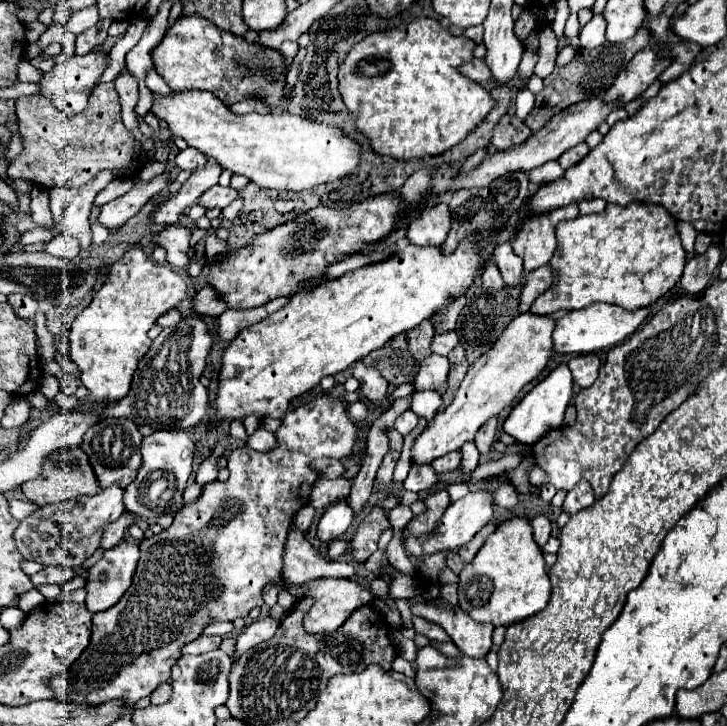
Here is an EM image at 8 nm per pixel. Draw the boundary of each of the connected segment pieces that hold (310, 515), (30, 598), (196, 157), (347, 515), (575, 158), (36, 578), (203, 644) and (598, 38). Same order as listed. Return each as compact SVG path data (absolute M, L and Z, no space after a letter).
M308 504L308 506L302 508L302 512L298 512L298 516L294 518L294 526L306 534L308 528L310 528L310 524L312 524L312 520L314 520L314 516L316 516L316 510Z
M32 588L32 590L26 592L24 596L20 596L20 604L18 604L18 608L24 610L24 612L28 614L30 610L34 610L36 606L40 606L40 604L44 604L44 602L46 602L46 598L44 598L36 588Z
M188 146L188 148L184 148L184 150L180 150L180 152L176 154L176 164L178 164L182 170L196 170L198 166L204 164L204 158L206 158L206 156L204 156L200 150Z
M338 502L338 504L330 506L318 522L318 532L316 532L318 538L326 544L332 542L334 538L342 536L348 530L352 518L354 518L352 508L346 502Z
M582 142L582 144L578 144L578 146L570 148L570 150L566 150L566 152L558 158L558 162L560 162L560 166L562 166L562 168L570 168L570 166L578 164L578 162L588 154L588 152L590 152L588 144L586 144L586 142Z
M46 566L40 572L32 574L30 578L32 578L34 586L38 588L42 584L58 584L58 586L62 586L72 576L76 576L76 572L72 568L66 568L66 566Z
M200 636L194 642L186 644L182 648L182 654L204 654L204 652L216 650L220 646L220 642L222 642L220 636Z
M594 14L592 20L582 28L580 32L580 46L582 48L596 48L606 42L604 38L606 32L606 20L602 14Z

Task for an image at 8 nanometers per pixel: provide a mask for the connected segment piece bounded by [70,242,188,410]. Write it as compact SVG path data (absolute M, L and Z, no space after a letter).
M134 242L134 244L130 244L128 246L128 250L124 252L124 256L116 262L116 264L112 264L112 268L110 268L110 272L106 274L106 280L102 282L102 288L100 290L96 290L96 294L94 294L94 298L92 298L92 302L76 316L76 320L74 320L74 326L72 326L72 332L70 332L70 342L72 342L72 360L78 364L78 368L80 368L80 378L82 378L82 384L90 390L90 396L86 398L86 400L82 400L82 404L80 404L80 408L76 408L76 410L82 410L82 408L92 408L92 402L94 400L106 400L106 402L118 402L122 396L126 396L126 392L130 390L130 382L132 382L132 376L134 376L134 372L136 372L136 368L138 368L138 360L150 350L150 346L152 346L152 340L148 338L148 330L158 322L158 318L162 316L162 314L166 314L168 310L172 310L174 306L178 306L182 300L186 300L188 298L188 282L186 282L186 278L184 276L180 276L180 274L176 274L174 270L170 270L168 266L162 266L162 264L156 264L156 262L152 262L152 258L142 250L142 246L138 244L138 242Z

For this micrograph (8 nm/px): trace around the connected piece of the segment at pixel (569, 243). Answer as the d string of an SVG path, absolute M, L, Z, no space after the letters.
M634 202L626 206L606 204L606 210L600 214L588 214L570 222L560 222L556 228L556 238L558 246L554 258L550 260L554 284L534 300L530 306L532 314L552 314L560 308L580 310L594 302L610 302L622 306L624 310L638 310L642 306L654 304L660 296L672 290L686 264L686 252L680 244L674 216L664 206L650 202Z

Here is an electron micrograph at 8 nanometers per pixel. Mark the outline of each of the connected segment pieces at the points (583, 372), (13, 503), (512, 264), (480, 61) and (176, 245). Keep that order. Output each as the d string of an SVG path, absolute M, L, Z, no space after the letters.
M586 354L586 356L574 356L568 362L568 368L574 376L574 382L582 388L588 388L590 384L594 384L594 380L598 378L600 372L600 358L594 354Z
M10 500L8 502L10 504L10 514L16 518L16 520L24 520L26 516L30 516L38 506L36 504L32 504L32 502L28 502L28 500Z
M502 244L502 246L496 248L496 252L494 252L494 262L496 262L496 266L498 266L500 272L502 272L502 278L504 278L506 286L512 288L512 286L516 286L516 284L520 282L522 272L524 272L522 260L514 254L514 250L512 250L510 244Z
M474 58L472 62L464 64L464 66L460 68L460 72L466 74L468 78L472 78L474 82L486 86L486 88L494 88L494 86L496 86L494 76L492 76L492 72L490 72L490 68L488 68L488 64L486 64L484 58Z
M168 226L166 230L160 232L158 244L162 248L166 248L168 252L168 264L174 270L188 270L190 264L190 256L188 256L188 248L190 248L190 234L192 230L186 226Z

